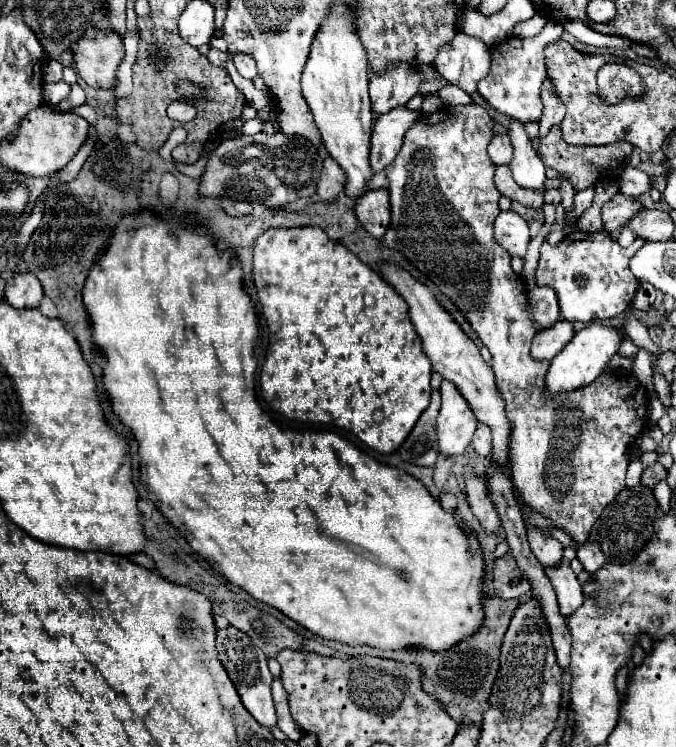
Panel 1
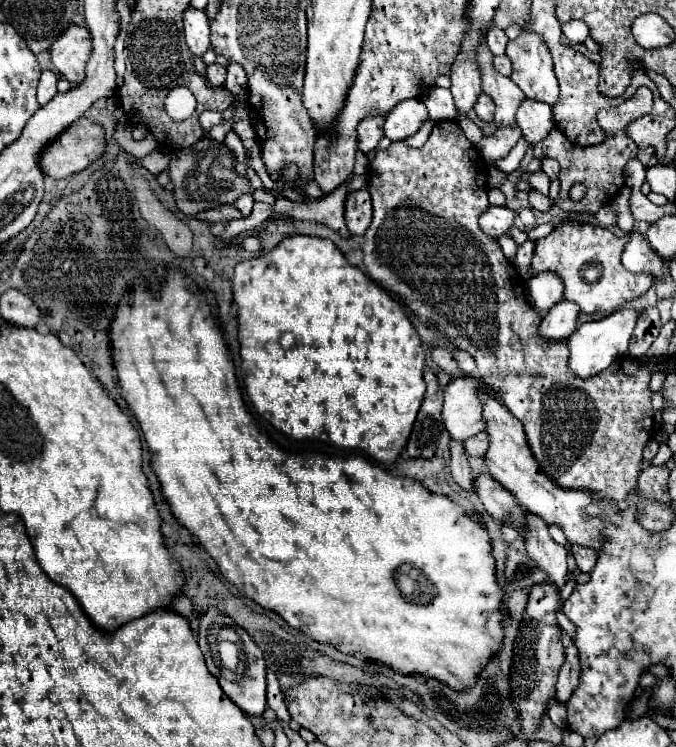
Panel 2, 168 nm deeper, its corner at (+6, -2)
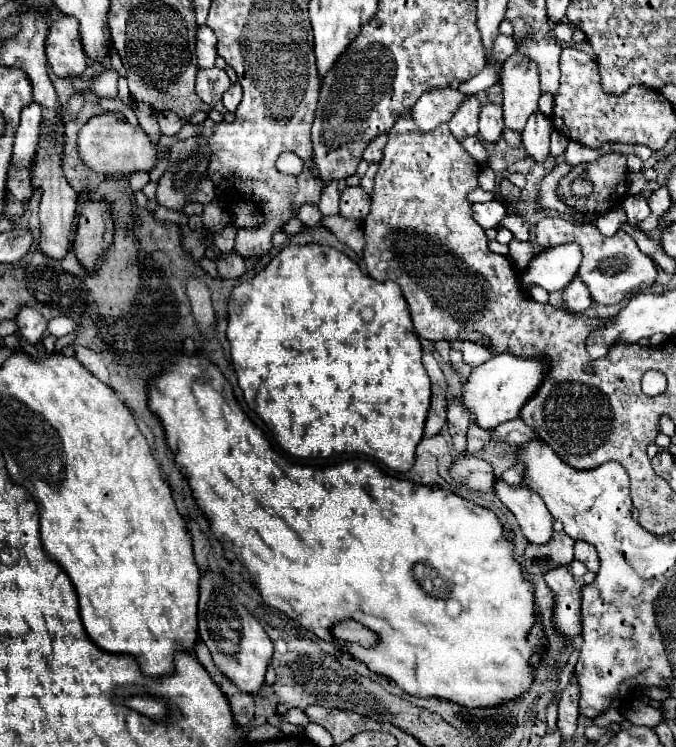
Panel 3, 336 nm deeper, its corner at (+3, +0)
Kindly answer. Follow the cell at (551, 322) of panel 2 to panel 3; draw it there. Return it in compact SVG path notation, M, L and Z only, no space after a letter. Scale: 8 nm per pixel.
M576 276L566 288L564 288L564 308L574 314L582 314L592 304L592 296L586 288L586 284Z

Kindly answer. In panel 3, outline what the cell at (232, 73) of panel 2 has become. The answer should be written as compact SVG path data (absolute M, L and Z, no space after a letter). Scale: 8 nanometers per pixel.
M234 84L230 90L224 92L224 100L222 102L224 102L224 108L228 112L234 112L238 108L240 100L242 100L242 88L240 88L240 84Z

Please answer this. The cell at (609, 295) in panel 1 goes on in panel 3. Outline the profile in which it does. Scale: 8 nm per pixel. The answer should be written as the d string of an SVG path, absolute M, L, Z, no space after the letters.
M546 216L536 226L536 240L542 248L552 248L566 242L576 242L582 248L582 264L578 276L586 282L592 300L598 304L620 304L630 294L646 292L656 280L656 264L644 252L638 250L636 242L624 230L618 230L614 236L604 236L592 224L574 224L558 216Z

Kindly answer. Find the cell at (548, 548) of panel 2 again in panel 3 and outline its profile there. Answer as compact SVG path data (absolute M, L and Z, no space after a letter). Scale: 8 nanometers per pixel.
M502 478L494 480L494 492L516 516L524 536L532 544L546 544L552 538L552 516L542 498L524 484L510 486Z

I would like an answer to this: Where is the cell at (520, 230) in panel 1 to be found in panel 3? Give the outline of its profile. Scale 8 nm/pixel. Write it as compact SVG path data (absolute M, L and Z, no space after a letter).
M498 200L482 202L482 204L472 204L472 218L486 230L486 228L496 228L498 222L506 216L506 208Z

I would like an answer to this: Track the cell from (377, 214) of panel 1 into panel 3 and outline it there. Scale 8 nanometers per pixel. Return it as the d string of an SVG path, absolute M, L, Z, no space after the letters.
M362 186L346 188L340 194L340 214L350 220L362 222L370 212L370 196L364 192Z

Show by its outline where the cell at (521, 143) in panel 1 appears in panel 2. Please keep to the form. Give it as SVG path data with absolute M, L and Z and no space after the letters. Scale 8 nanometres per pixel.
M483 44L483 50L479 52L479 66L481 66L481 74L483 74L483 92L489 94L497 106L495 110L495 126L513 126L515 124L515 112L521 104L521 100L525 98L525 94L519 90L519 86L499 74L493 64L491 64L493 54L487 50L487 46Z

